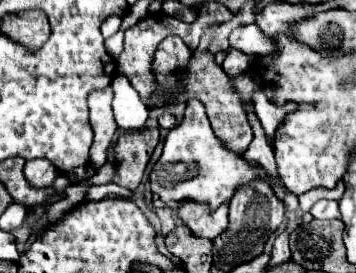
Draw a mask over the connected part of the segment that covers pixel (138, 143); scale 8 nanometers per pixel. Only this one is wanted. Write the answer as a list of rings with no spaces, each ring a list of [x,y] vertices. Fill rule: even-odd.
[[[157,128],[135,130],[119,136],[117,144],[113,146],[113,158],[115,158],[113,182],[127,190],[135,190],[143,178],[145,166],[157,142],[159,142]]]

